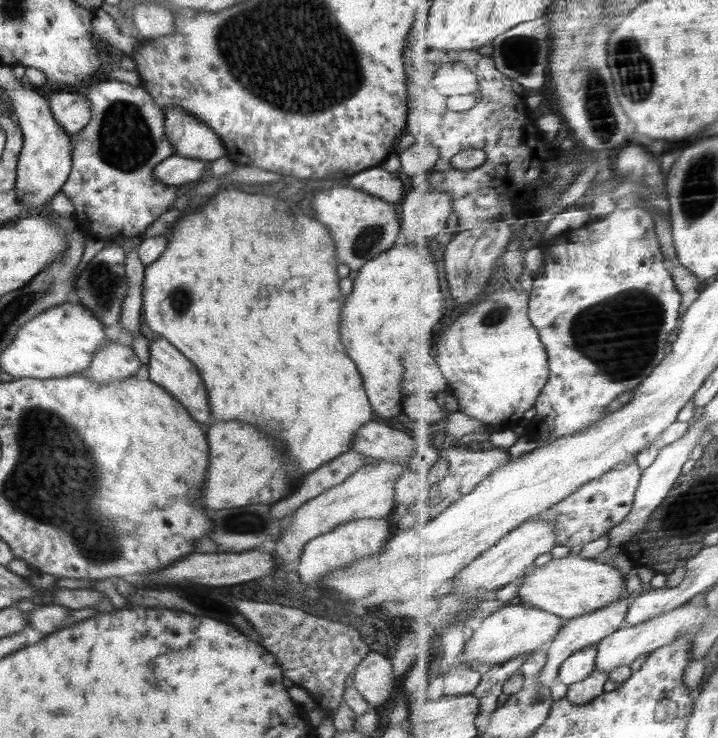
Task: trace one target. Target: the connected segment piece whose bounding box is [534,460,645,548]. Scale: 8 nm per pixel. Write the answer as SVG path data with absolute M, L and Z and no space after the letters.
M634 460L586 484L586 487L581 487L576 494L556 504L550 511L538 515L534 520L551 521L559 532L560 545L574 548L590 544L601 536L608 535L610 530L624 523L630 512L633 512L644 475L645 470Z

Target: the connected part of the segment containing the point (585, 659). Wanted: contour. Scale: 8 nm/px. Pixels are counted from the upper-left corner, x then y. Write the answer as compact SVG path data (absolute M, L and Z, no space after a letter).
M598 645L589 646L572 655L564 664L558 680L572 686L586 680L597 670Z

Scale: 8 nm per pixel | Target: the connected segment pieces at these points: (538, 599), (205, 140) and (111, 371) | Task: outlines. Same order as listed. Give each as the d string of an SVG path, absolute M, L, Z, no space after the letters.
M579 554L552 559L544 566L529 570L518 590L518 598L522 598L522 602L526 604L543 608L570 620L622 601L627 590L625 574L617 566L598 558L587 559Z
M171 106L164 114L165 135L176 155L211 163L227 154L217 134L183 108Z
M113 335L94 353L85 376L103 384L107 380L126 380L135 376L140 368L141 361L133 349L117 343Z

